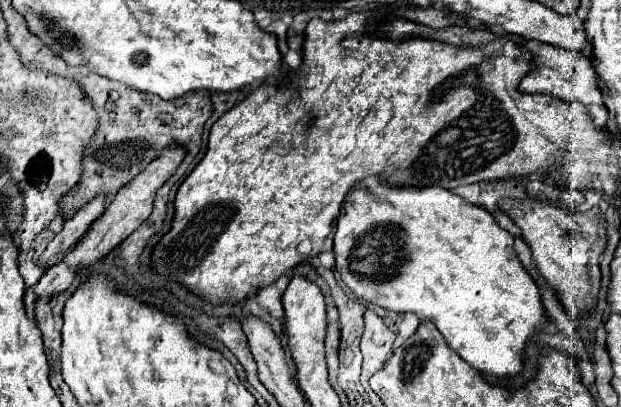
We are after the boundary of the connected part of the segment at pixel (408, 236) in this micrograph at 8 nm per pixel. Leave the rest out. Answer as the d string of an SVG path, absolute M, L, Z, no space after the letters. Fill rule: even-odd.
M365 177L343 201L333 251L343 283L359 299L397 313L417 313L419 319L433 319L447 345L471 367L489 375L519 373L525 343L547 321L541 291L519 263L511 235L483 207L447 189L397 187L379 177Z

